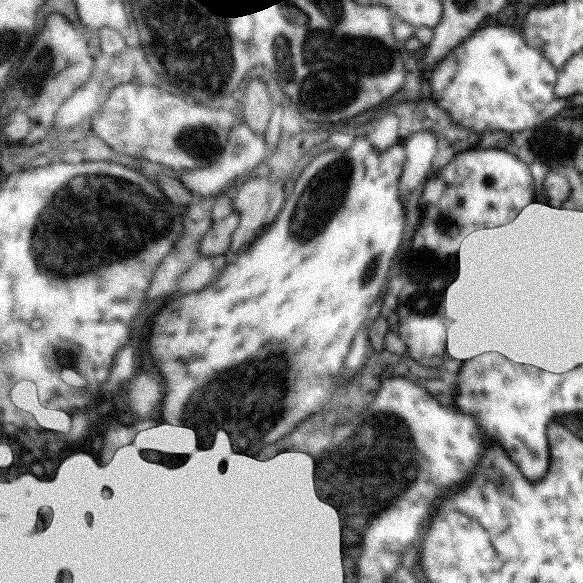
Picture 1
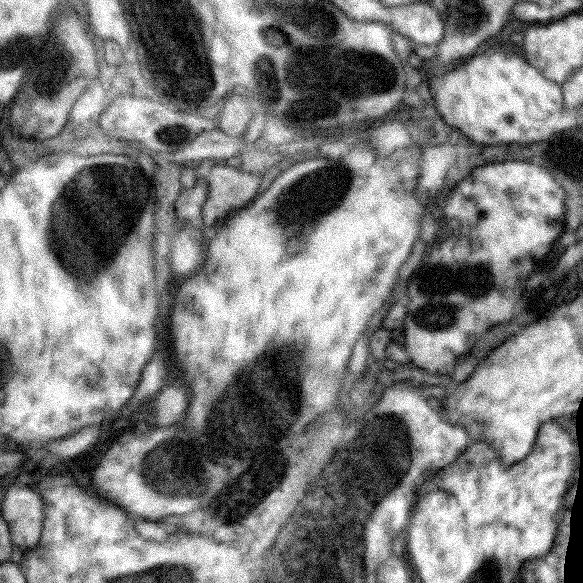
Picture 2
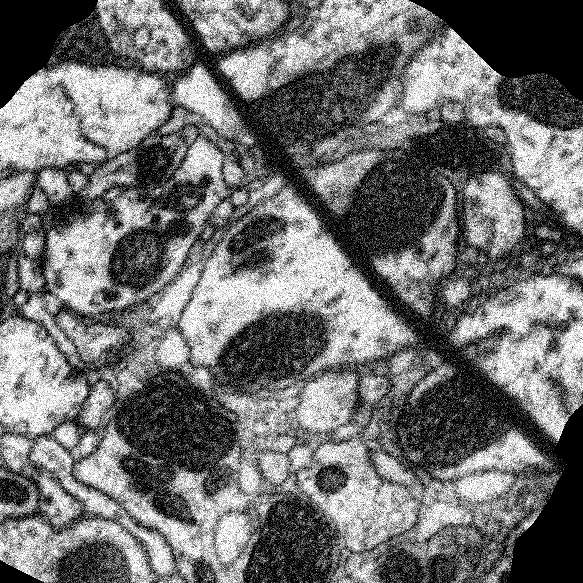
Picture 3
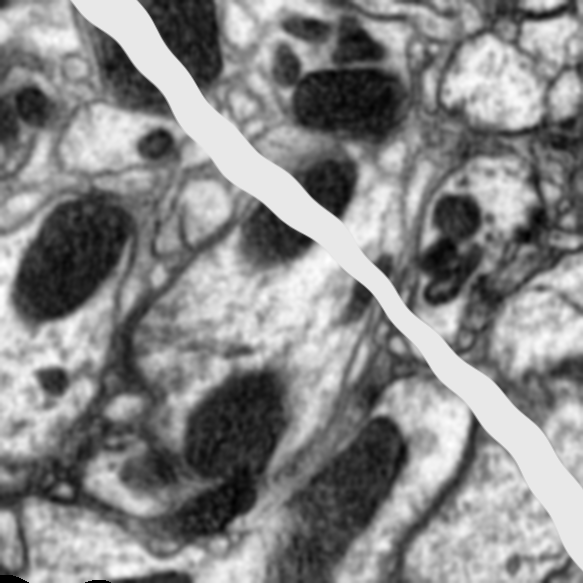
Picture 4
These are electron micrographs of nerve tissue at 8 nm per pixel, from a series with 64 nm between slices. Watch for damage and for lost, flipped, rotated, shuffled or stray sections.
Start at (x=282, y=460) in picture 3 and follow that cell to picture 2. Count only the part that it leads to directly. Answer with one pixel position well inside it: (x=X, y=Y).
(x=236, y=114)

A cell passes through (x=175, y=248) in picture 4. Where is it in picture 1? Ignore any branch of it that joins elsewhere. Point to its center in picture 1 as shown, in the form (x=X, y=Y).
(x=216, y=244)

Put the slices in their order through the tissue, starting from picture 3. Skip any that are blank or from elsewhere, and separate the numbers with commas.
3, 4, 1, 2

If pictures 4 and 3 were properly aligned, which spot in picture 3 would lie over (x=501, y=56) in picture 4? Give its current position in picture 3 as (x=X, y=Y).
(x=5, y=402)

